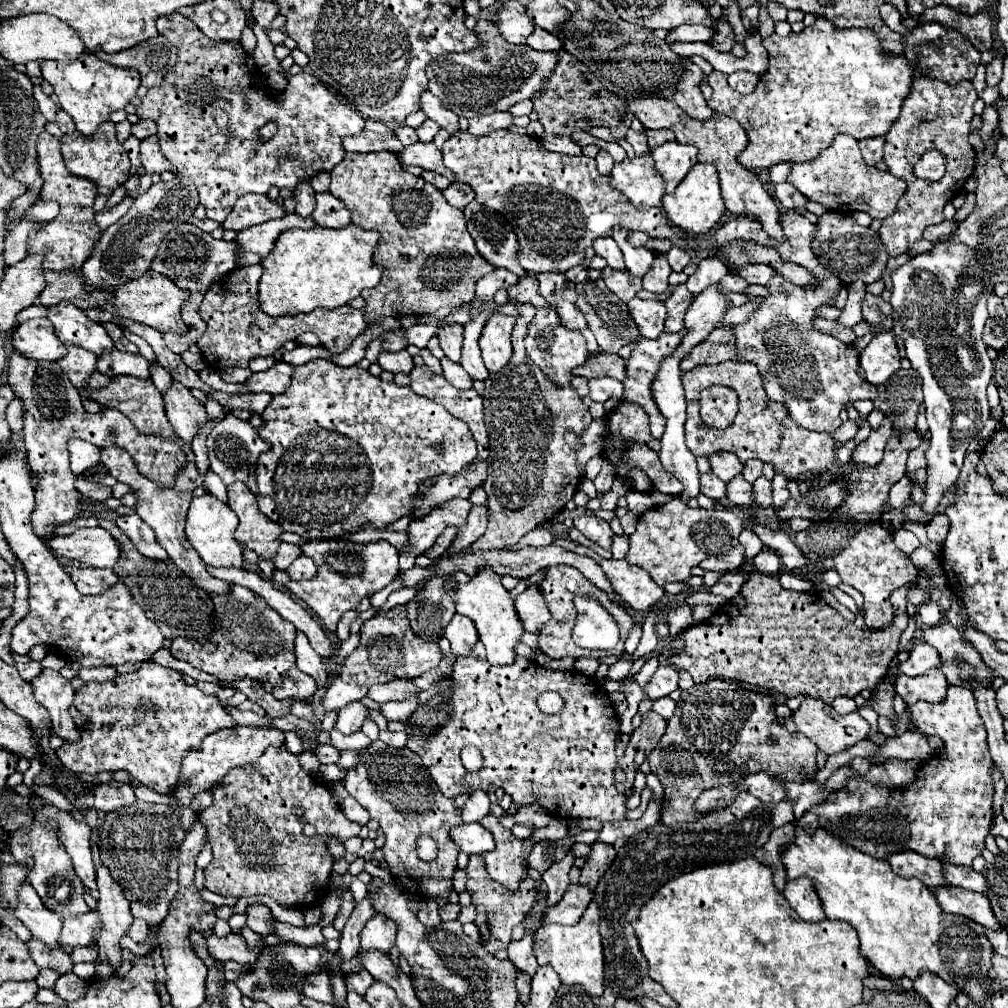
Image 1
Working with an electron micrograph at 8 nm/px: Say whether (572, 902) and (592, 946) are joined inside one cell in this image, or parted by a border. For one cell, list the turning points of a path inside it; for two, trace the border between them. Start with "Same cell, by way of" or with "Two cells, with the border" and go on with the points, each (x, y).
Two cells, with the border (535, 933), (540, 928), (551, 923), (575, 926), (584, 915), (588, 904), (593, 901)

